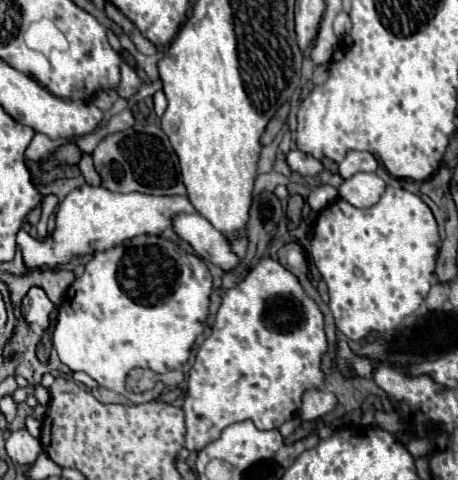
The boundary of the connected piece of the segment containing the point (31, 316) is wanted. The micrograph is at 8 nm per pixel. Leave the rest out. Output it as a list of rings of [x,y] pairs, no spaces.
[[[33,286],[29,288],[29,292],[25,294],[23,302],[21,302],[21,314],[27,326],[37,324],[41,330],[49,328],[49,314],[53,312],[53,302],[49,300],[49,296],[45,294],[45,290],[41,286]]]

